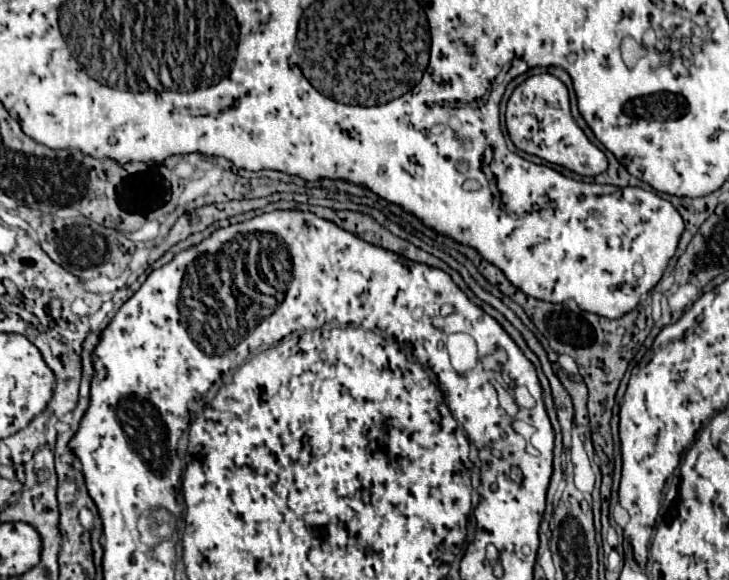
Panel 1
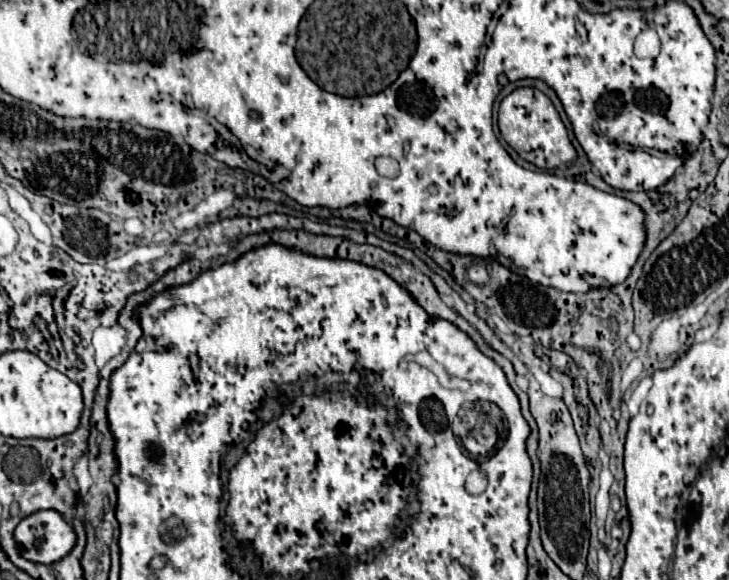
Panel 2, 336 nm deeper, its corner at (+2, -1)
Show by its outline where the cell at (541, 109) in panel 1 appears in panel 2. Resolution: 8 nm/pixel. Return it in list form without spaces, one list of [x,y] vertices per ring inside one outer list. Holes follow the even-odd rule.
[[[517,88],[499,106],[499,130],[505,142],[527,162],[537,168],[551,170],[559,166],[571,166],[577,152],[567,136],[567,128],[559,118],[553,102],[537,88]]]

